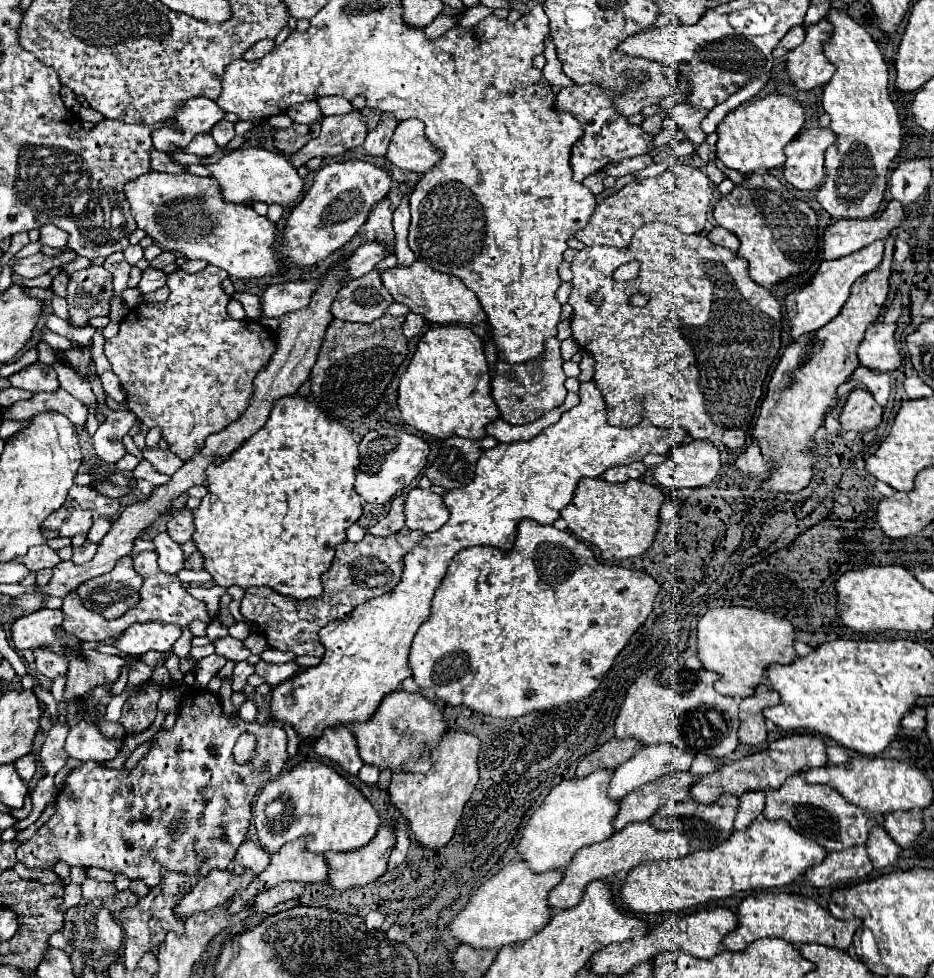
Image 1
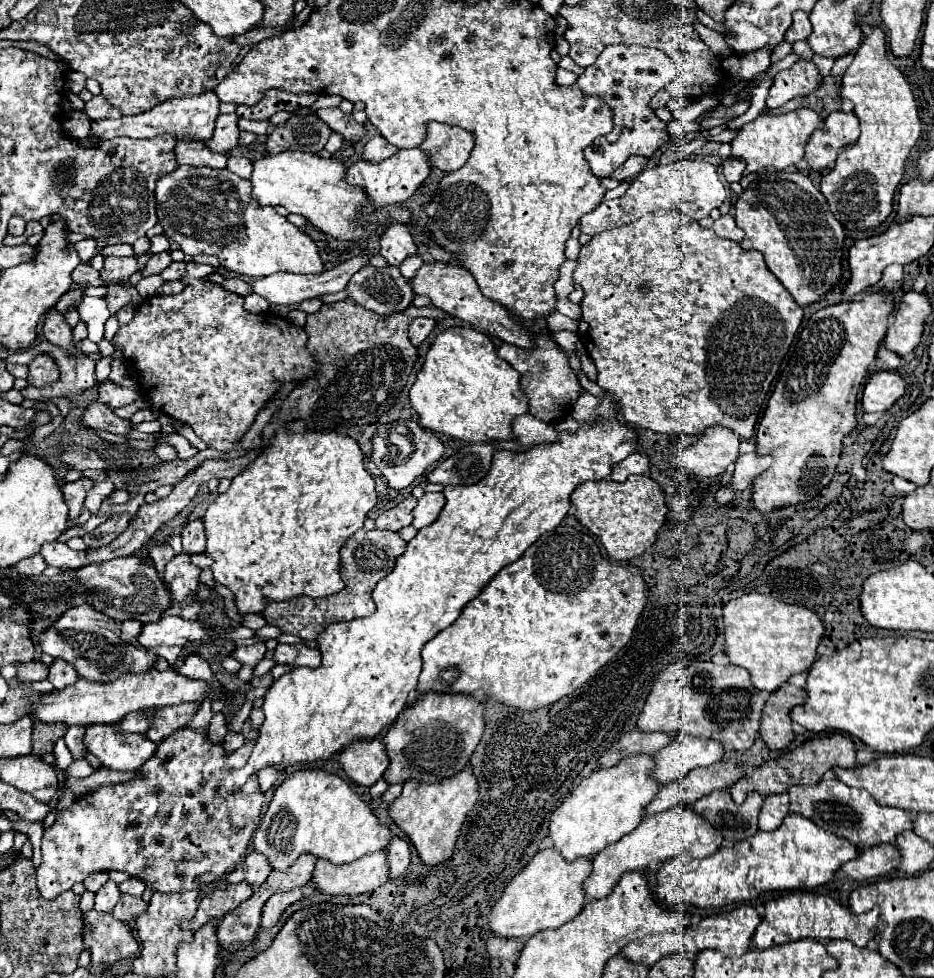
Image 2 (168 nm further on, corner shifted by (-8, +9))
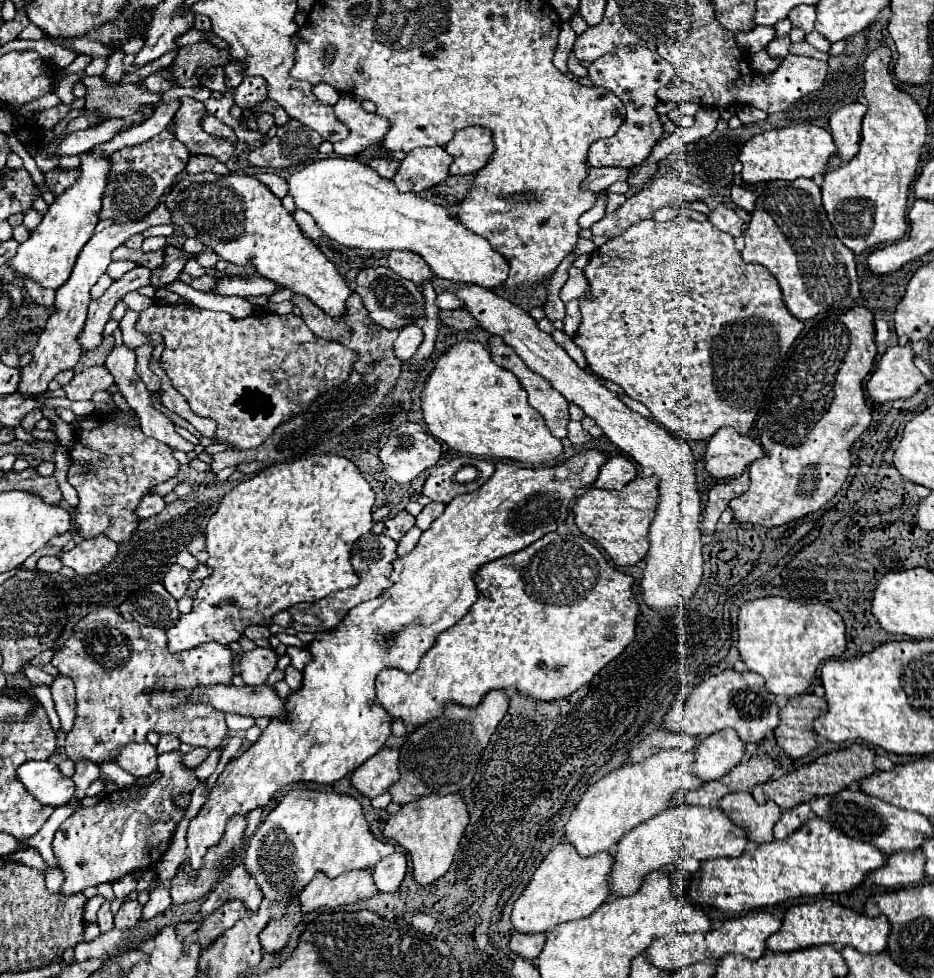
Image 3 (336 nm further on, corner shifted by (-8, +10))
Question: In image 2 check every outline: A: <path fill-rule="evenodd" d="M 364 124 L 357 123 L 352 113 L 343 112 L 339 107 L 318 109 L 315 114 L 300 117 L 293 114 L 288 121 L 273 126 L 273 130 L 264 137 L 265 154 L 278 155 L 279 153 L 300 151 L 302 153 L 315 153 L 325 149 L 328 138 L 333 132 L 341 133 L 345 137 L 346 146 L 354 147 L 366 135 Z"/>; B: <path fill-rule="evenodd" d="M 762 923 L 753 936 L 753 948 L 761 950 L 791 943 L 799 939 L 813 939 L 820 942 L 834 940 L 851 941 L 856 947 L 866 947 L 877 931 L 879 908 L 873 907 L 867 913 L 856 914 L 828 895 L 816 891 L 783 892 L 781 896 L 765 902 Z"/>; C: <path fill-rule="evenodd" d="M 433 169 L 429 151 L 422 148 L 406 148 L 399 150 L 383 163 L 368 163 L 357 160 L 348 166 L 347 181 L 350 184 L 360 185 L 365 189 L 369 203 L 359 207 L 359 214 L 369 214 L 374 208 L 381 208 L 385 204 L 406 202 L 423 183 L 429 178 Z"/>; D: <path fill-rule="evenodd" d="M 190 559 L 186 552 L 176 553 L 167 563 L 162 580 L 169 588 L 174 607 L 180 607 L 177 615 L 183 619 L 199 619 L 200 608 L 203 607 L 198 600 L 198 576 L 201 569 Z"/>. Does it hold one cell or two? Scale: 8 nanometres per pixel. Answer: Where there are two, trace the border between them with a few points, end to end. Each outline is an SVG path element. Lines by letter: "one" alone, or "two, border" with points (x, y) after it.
A: two, border (315, 113), (324, 123), (332, 132)
B: one
C: one
D: one

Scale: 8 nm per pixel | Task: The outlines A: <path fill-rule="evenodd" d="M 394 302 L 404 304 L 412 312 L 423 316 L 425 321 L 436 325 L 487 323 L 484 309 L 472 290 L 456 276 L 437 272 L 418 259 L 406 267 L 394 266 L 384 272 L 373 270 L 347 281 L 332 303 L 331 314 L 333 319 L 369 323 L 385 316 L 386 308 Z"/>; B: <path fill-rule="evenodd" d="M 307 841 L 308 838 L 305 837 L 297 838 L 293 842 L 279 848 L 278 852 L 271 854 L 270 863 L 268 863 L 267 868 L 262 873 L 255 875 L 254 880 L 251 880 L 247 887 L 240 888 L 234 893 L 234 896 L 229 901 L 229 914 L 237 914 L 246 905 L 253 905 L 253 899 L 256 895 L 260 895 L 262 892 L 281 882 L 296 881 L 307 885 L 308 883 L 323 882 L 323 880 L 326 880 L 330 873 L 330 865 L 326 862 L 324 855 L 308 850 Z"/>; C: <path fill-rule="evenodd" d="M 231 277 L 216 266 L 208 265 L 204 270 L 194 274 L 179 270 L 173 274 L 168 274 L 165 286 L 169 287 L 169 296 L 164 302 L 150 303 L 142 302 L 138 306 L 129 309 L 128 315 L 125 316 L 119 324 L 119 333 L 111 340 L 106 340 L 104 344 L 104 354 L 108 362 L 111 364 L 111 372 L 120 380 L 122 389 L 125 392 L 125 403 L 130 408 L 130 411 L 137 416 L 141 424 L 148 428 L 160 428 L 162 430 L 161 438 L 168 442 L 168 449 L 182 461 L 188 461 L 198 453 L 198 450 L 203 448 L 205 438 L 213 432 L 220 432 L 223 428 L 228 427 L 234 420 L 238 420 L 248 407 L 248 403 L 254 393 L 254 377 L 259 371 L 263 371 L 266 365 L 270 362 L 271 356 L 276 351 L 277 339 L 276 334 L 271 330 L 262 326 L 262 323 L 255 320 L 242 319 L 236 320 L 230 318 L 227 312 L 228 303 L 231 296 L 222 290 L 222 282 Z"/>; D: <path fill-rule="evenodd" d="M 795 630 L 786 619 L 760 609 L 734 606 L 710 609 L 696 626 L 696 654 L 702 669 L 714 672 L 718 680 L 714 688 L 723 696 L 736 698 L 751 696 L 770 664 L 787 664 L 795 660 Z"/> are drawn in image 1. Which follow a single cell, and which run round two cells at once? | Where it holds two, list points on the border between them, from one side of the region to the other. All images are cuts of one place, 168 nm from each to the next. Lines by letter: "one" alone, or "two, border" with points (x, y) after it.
A: two, border (379, 272), (379, 278), (383, 286), (394, 301)
B: one
C: one
D: one

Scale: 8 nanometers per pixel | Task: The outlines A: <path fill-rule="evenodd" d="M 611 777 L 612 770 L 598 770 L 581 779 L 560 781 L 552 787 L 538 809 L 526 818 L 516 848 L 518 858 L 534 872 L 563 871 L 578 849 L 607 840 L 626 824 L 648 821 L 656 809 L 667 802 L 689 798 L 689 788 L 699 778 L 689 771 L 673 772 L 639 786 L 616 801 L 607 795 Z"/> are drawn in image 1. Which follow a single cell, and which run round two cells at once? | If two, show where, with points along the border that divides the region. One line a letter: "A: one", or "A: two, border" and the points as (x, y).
A: two, border (617, 801), (618, 809), (611, 819), (612, 827), (615, 830)

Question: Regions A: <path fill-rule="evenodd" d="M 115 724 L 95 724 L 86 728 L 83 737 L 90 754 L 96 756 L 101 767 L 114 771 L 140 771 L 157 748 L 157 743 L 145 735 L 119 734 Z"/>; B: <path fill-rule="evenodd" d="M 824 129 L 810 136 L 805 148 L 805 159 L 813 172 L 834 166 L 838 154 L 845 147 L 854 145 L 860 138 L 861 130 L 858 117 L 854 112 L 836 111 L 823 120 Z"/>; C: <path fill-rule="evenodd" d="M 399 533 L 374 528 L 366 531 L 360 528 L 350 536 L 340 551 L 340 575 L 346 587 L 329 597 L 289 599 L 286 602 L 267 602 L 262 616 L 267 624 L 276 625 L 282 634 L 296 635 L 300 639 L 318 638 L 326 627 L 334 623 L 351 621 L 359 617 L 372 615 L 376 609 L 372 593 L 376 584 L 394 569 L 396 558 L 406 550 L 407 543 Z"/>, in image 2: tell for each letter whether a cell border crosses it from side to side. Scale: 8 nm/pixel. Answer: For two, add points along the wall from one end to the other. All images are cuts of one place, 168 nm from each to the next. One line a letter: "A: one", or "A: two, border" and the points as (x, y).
A: one
B: one
C: one

